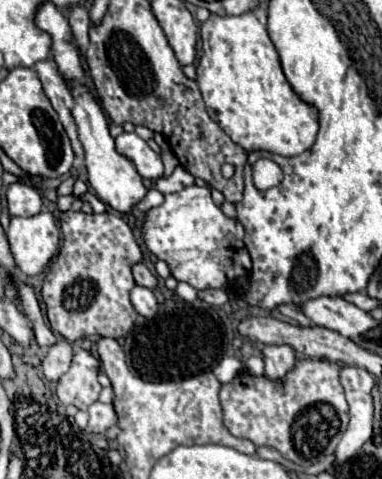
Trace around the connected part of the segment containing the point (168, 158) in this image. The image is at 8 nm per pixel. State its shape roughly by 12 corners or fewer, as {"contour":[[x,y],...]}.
{"contour":[[155,133],[154,140],[161,148],[165,175],[171,175],[178,162],[163,135]]}

